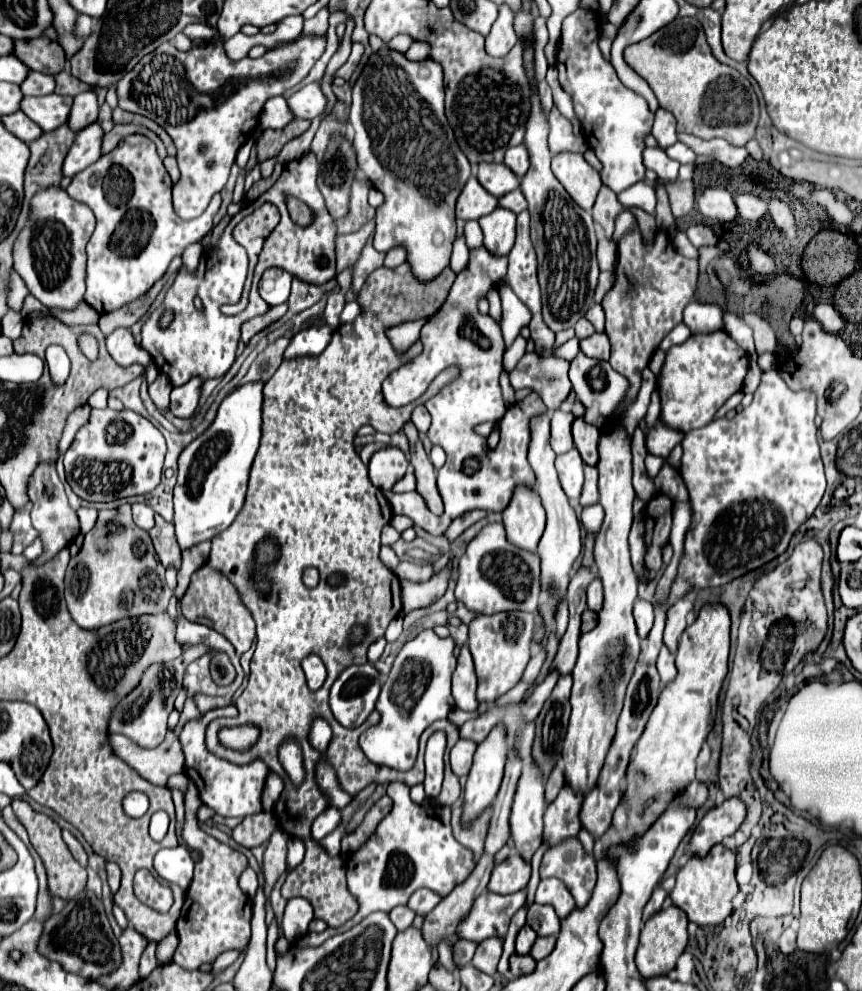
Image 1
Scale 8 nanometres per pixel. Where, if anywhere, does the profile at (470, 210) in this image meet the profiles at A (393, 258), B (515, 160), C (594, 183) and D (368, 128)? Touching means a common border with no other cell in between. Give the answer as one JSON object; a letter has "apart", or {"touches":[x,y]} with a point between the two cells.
{"A":"apart","B":"apart","C":"apart","D":{"touches":[460,193]}}

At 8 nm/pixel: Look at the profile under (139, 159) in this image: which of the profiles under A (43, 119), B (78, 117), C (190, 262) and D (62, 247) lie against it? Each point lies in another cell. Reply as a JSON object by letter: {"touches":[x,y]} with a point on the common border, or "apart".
{"A":"apart","B":"apart","C":{"touches":[191,244]},"D":{"touches":[88,239]}}

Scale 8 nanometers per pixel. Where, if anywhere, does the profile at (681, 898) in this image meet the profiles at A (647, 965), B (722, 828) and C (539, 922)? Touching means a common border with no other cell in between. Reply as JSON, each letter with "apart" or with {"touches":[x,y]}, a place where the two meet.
{"A":{"touches":[682,910]},"B":{"touches":[706,853]},"C":"apart"}

